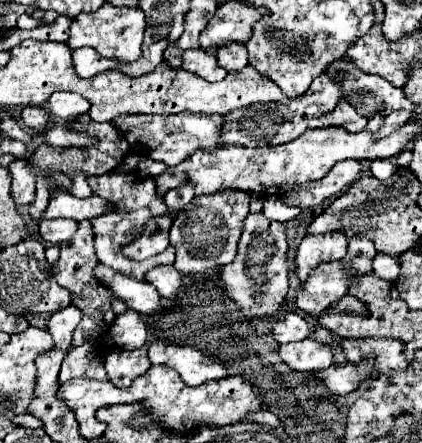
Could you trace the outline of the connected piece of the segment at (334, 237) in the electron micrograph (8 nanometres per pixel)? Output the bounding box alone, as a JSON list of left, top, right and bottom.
[294,233,348,283]

